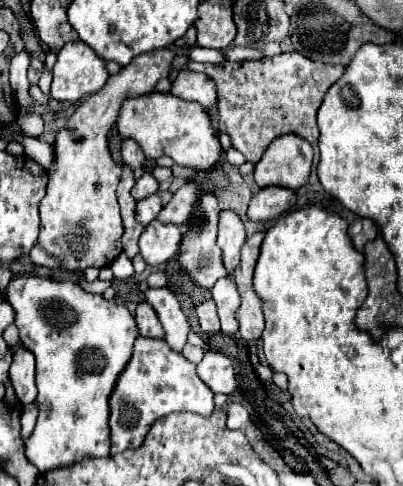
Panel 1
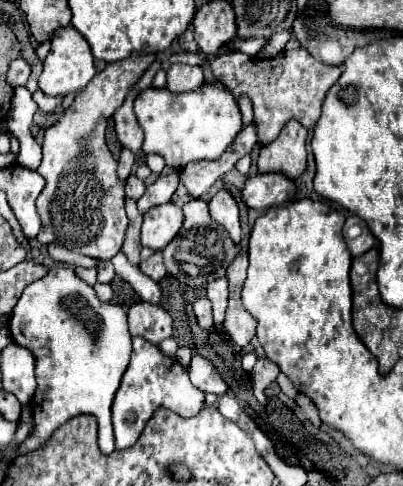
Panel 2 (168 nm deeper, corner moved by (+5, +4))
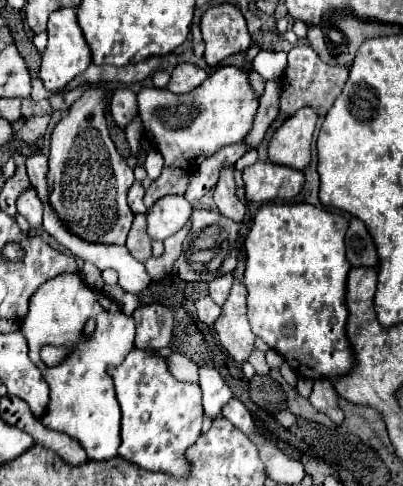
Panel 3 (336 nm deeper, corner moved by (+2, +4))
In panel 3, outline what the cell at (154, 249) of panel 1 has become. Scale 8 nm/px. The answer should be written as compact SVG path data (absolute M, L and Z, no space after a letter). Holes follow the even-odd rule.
M165 196L147 212L147 234L151 240L165 240L179 232L191 218L193 206L185 196Z

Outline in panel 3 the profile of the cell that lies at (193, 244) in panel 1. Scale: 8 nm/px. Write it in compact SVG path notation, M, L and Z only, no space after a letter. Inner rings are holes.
M193 210L191 228L183 242L183 256L175 262L175 272L187 282L211 282L221 274L231 274L237 266L237 224L215 210Z

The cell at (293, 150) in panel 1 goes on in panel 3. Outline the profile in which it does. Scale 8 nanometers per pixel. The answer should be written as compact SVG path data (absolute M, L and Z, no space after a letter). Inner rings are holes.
M301 108L273 134L269 142L269 162L303 170L311 162L311 138L315 132L317 114L311 108Z

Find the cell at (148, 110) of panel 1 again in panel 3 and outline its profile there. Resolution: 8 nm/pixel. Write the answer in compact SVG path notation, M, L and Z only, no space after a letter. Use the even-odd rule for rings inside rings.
M233 66L217 68L201 86L187 94L179 96L169 90L141 88L137 100L147 140L163 154L165 166L181 170L195 170L199 162L213 156L223 146L241 142L251 130L259 106L259 98L249 86L247 72ZM179 108L187 108L189 112L177 114Z

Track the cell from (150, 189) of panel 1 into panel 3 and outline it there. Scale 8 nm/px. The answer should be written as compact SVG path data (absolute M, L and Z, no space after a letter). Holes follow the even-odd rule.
M133 182L131 190L129 190L129 194L127 194L127 202L129 202L129 208L131 208L135 214L137 214L137 212L147 212L147 208L143 206L143 194L145 194L145 190L143 190L141 182Z

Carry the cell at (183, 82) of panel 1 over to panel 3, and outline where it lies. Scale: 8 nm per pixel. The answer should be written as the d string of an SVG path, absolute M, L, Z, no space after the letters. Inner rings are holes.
M183 62L183 64L177 64L175 70L171 72L169 88L175 94L185 94L185 92L191 92L193 88L197 88L205 78L207 78L207 72L203 68Z

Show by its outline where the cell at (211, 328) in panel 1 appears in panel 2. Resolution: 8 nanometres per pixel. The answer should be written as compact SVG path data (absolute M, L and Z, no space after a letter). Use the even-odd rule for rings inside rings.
M200 298L194 302L194 314L196 314L196 320L198 320L198 326L200 328L212 328L214 322L212 322L212 304L208 298Z

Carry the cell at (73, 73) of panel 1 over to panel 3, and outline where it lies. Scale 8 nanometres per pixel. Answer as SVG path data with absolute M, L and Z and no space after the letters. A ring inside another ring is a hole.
M63 8L51 14L49 26L47 26L49 42L43 52L43 62L39 68L39 78L43 80L43 86L49 92L55 92L63 86L67 86L71 80L75 80L79 74L83 74L91 64L91 50L87 46L87 40L83 38L83 32L77 24L77 14L73 8Z

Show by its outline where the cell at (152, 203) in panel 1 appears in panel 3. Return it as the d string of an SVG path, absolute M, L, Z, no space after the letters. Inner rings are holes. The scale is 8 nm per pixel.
M163 168L161 176L153 180L153 184L145 192L145 206L151 208L159 198L169 196L169 194L185 194L189 186L189 174L185 170L175 170L175 168Z

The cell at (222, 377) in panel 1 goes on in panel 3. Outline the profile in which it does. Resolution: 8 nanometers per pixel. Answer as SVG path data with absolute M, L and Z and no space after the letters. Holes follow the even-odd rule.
M199 368L199 386L203 392L203 408L209 418L217 418L221 408L231 400L231 390L215 368Z

